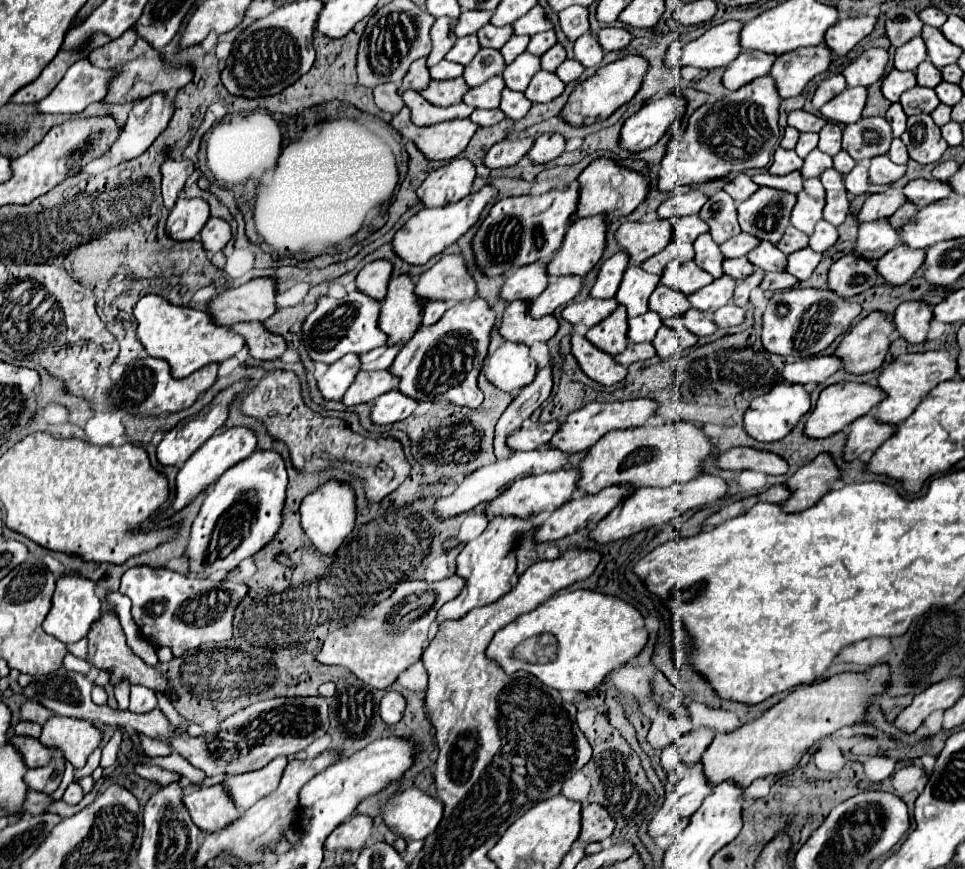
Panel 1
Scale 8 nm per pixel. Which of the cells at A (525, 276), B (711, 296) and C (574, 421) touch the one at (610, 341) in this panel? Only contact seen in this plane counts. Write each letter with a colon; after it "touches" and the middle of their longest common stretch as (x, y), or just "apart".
A: apart
B: apart
C: apart

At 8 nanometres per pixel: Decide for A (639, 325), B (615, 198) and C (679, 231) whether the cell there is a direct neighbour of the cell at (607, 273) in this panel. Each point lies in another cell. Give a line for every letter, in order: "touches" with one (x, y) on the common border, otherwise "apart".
A: apart
B: apart
C: apart

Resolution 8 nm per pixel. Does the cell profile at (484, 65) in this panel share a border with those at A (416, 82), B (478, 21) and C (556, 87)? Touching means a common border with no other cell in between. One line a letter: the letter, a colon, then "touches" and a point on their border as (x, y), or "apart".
A: apart
B: apart
C: apart

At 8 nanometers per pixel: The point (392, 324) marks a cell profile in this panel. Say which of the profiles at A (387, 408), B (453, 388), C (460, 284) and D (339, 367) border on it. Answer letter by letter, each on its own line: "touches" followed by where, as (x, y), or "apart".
A: apart
B: touches (411, 337)
C: touches (414, 293)
D: apart

